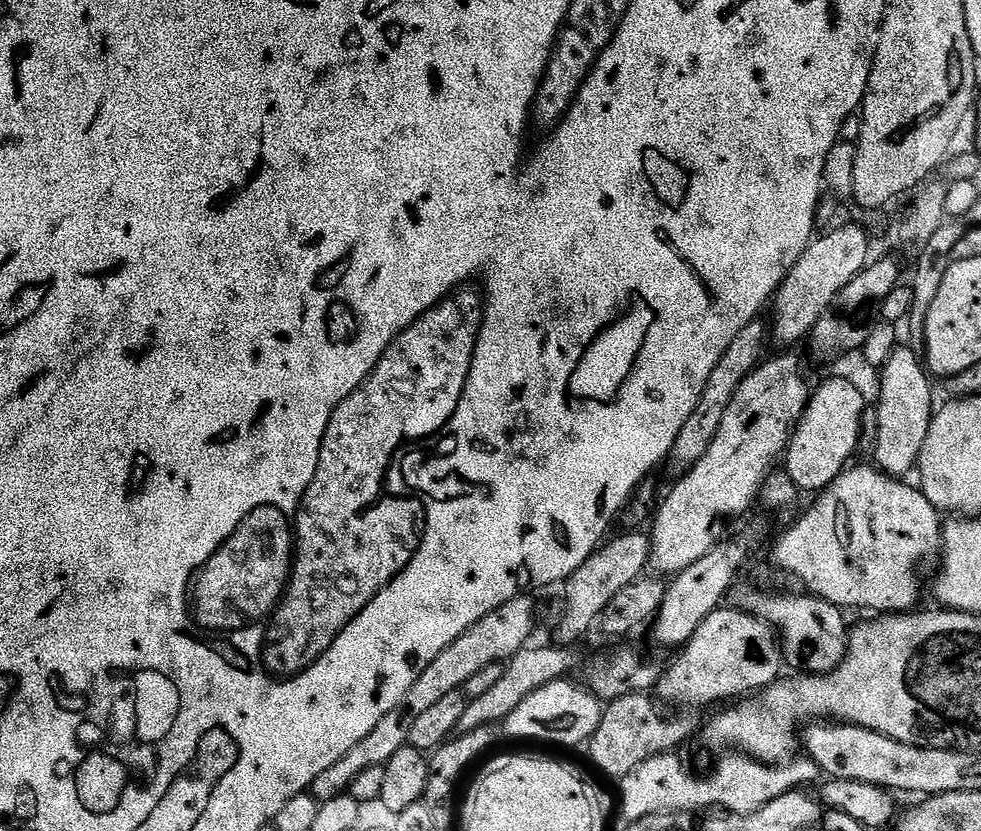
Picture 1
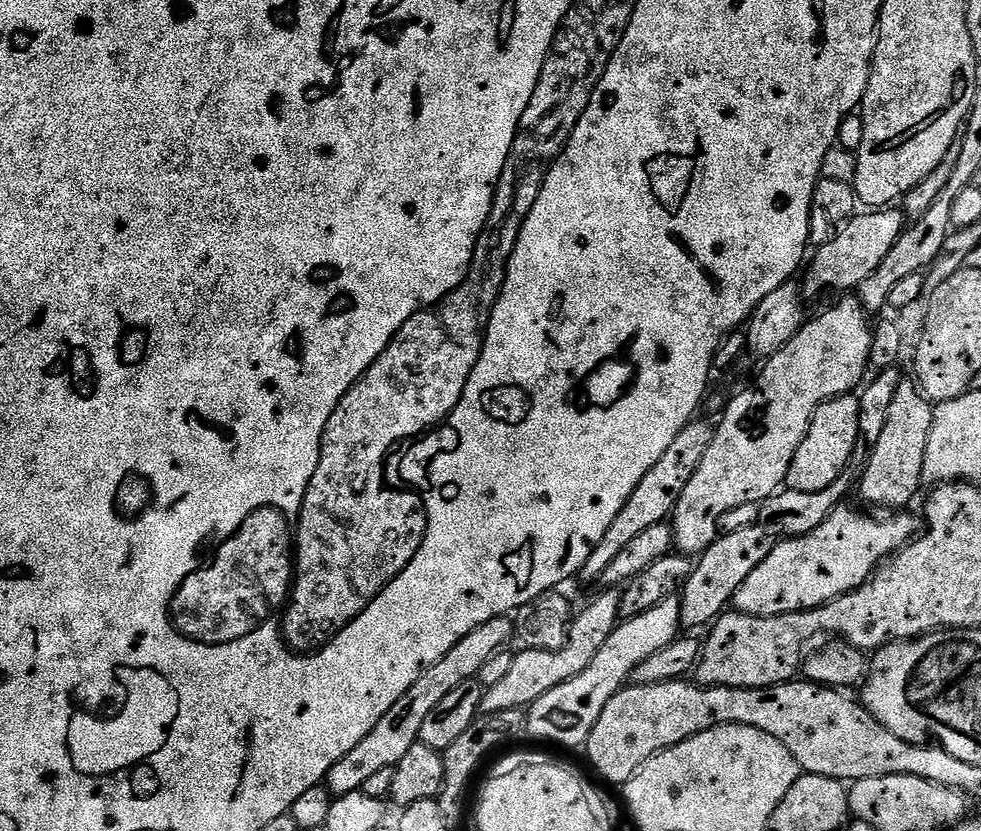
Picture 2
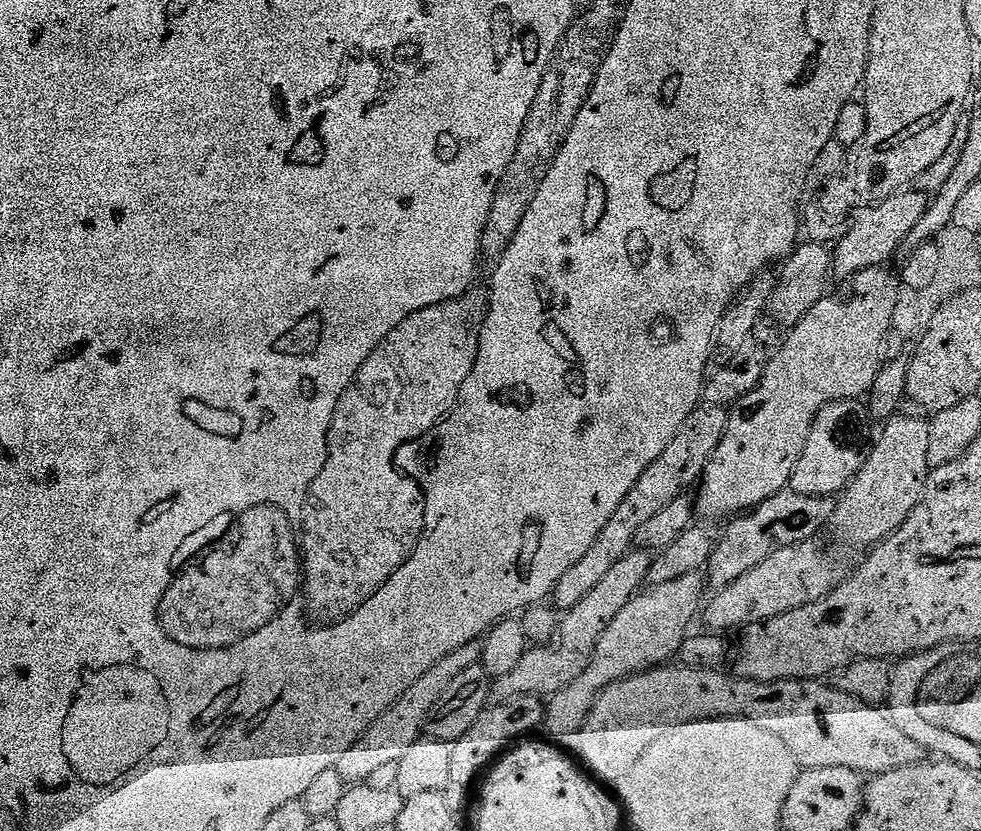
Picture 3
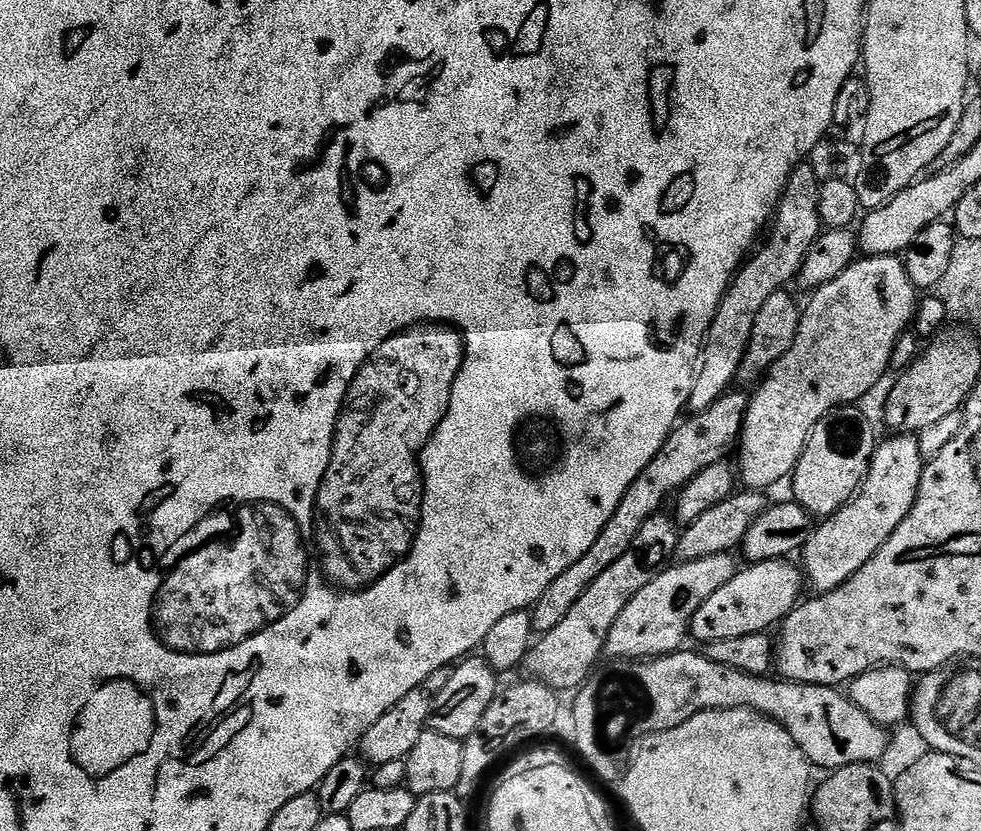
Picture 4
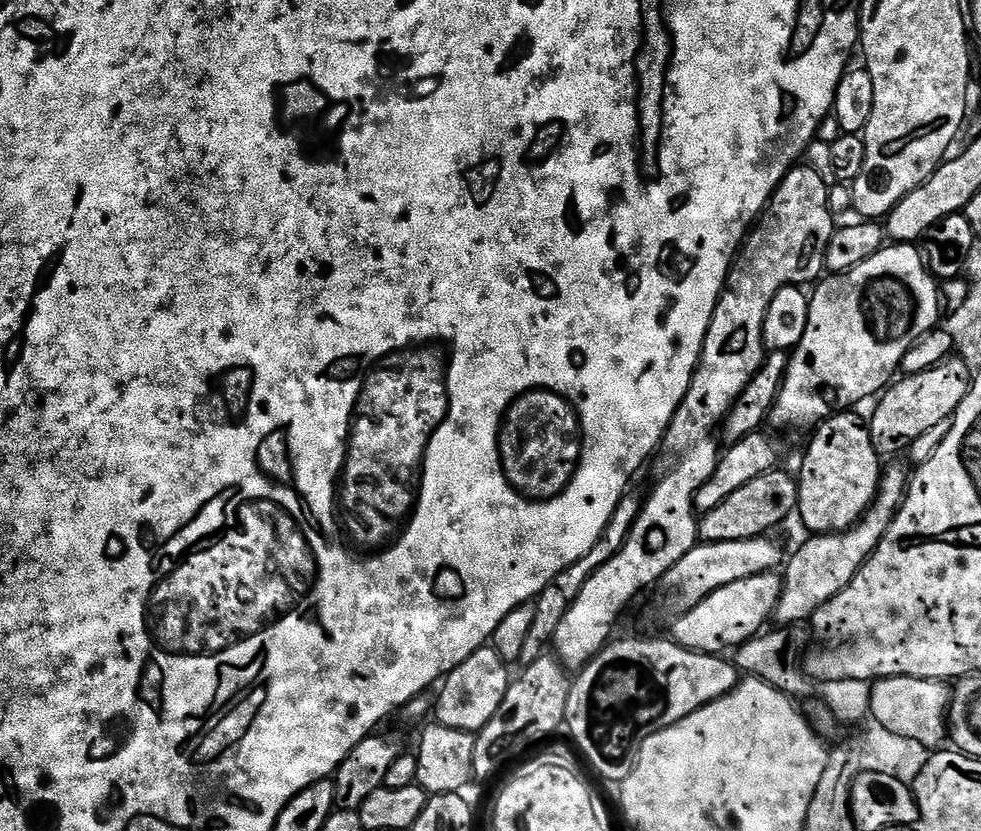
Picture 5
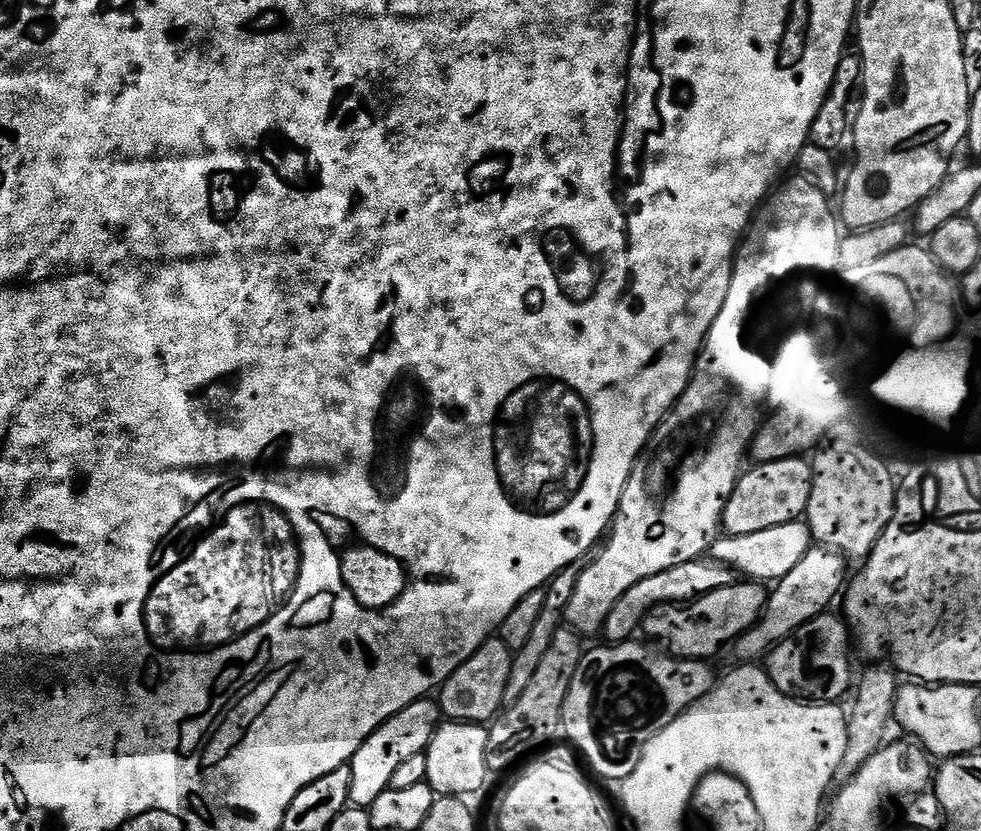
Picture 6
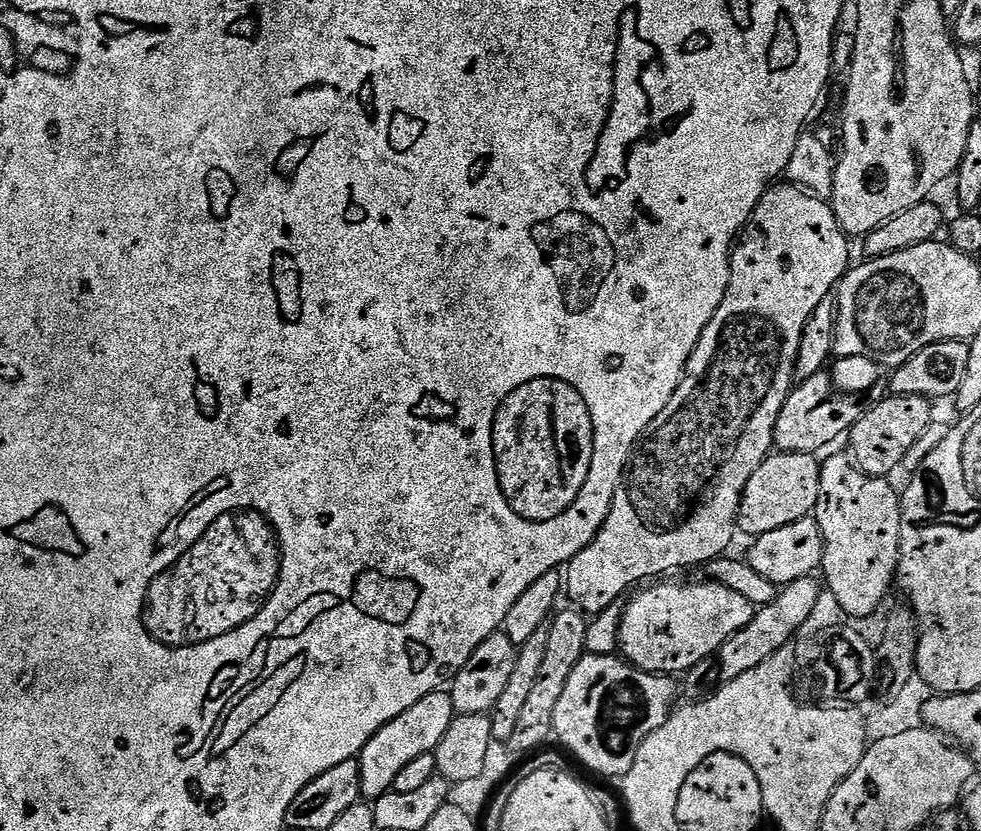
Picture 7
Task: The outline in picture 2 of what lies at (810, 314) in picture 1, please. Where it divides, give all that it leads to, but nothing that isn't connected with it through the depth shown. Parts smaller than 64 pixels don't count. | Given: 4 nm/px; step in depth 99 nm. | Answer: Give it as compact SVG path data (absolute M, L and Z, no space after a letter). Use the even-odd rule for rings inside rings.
M889 206L883 210L865 211L865 216L856 214L841 228L832 240L815 249L816 257L807 265L808 277L802 280L802 288L805 293L808 292L824 292L827 288L833 288L836 292L844 292L847 288L852 290L859 289L862 282L866 282L866 278L870 278L870 274L874 274L874 270L878 270L878 266L882 266L882 262L890 254L890 249L894 247L894 242L898 242L898 238L904 233L906 227L906 217L899 207Z

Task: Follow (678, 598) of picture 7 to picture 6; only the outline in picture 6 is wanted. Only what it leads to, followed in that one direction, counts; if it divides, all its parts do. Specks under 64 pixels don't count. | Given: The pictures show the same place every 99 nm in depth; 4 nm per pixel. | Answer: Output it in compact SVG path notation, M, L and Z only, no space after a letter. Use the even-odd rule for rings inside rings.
M737 582L728 588L714 590L687 606L658 608L648 616L642 628L654 639L661 640L671 655L685 660L704 660L714 655L723 644L731 645L743 632L755 628L764 615L769 595L769 589L763 583Z

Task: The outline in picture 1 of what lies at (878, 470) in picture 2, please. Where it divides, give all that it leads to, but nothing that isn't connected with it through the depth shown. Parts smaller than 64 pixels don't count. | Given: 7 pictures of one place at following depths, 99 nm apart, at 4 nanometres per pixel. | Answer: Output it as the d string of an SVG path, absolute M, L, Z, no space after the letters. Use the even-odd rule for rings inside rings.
M897 346L886 362L880 373L880 399L875 405L877 414L878 434L876 449L874 451L874 464L885 476L893 478L907 477L907 472L917 467L922 454L922 442L926 442L926 434L930 430L930 422L934 415L934 403L932 404L932 384L930 373L925 361L908 346Z

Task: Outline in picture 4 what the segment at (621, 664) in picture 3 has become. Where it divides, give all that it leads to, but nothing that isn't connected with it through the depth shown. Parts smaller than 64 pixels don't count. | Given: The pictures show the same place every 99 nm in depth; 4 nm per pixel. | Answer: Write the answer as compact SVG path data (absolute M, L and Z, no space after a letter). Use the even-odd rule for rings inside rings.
M714 554L714 558L676 562L655 573L652 580L626 602L622 614L614 618L614 626L610 626L608 640L604 643L604 656L612 662L635 662L681 651L685 647L684 639L689 639L694 614L702 610L702 602L736 576L736 558L732 554Z

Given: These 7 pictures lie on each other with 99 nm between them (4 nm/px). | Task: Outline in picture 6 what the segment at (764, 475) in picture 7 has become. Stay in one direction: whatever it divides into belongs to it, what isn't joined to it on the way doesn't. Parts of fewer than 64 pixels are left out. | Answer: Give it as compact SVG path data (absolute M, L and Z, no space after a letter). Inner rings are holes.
M807 459L783 460L781 464L762 464L753 469L741 475L724 507L722 528L729 536L758 534L758 530L800 520L807 513L812 489L812 465Z

